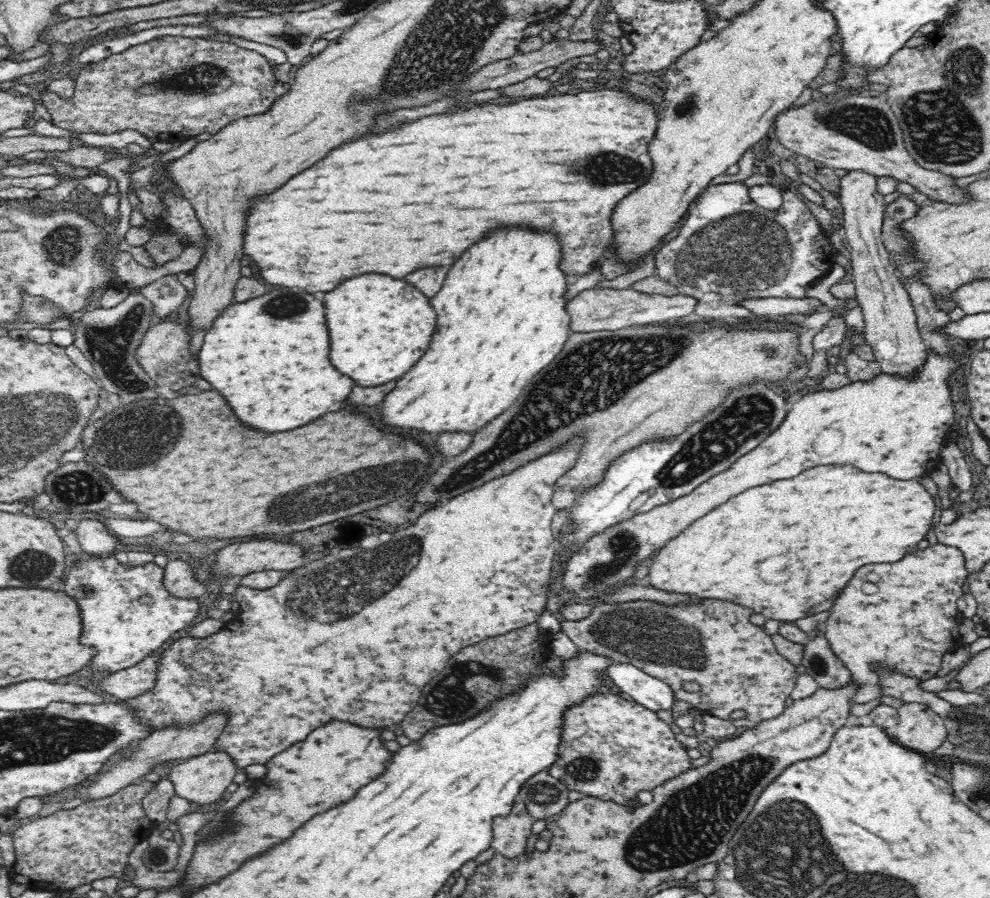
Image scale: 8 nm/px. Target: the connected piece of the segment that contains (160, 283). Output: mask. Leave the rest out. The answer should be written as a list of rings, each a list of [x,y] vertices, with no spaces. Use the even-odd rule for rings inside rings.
[[[166,275],[144,287],[132,288],[130,293],[144,295],[151,302],[156,318],[166,320],[169,314],[179,310],[189,292],[176,275]]]

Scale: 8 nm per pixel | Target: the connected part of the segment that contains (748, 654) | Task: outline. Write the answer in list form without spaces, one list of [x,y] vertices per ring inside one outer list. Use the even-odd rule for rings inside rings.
[[[708,598],[676,606],[636,600],[612,604],[594,603],[592,612],[584,620],[563,619],[559,625],[578,649],[604,655],[614,663],[637,666],[645,674],[668,684],[676,700],[686,701],[692,708],[705,714],[730,720],[734,711],[743,710],[747,715],[743,719],[732,719],[734,726],[756,728],[760,722],[784,713],[786,699],[795,688],[799,675],[796,667],[776,650],[772,637],[762,630],[762,626],[750,622],[752,613],[754,610],[748,607]],[[686,682],[698,683],[700,690],[686,692],[682,687]]]

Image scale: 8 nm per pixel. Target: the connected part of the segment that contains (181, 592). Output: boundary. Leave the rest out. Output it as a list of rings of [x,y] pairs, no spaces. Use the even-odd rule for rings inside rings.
[[[175,559],[169,560],[164,567],[162,585],[172,596],[180,598],[200,599],[206,594],[206,586],[199,582],[194,575],[194,569],[188,562]]]

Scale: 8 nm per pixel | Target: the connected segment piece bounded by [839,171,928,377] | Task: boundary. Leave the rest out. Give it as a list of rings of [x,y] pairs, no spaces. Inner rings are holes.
[[[848,171],[841,177],[841,191],[839,201],[844,208],[844,215],[840,218],[846,229],[846,242],[850,247],[850,264],[852,265],[852,276],[854,276],[855,292],[857,302],[860,302],[860,312],[856,317],[860,325],[863,326],[864,342],[874,353],[875,360],[881,366],[881,372],[902,377],[914,377],[915,372],[924,364],[927,357],[928,346],[922,339],[917,324],[917,316],[913,309],[910,296],[902,282],[898,280],[894,272],[893,262],[889,259],[889,253],[881,239],[882,226],[884,220],[884,195],[876,190],[877,177],[862,171]]]

